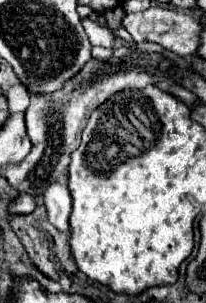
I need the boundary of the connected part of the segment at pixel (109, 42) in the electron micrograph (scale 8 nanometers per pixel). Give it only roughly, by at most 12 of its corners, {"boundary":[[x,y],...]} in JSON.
{"boundary":[[82,20],[92,46],[113,47],[109,28]]}

